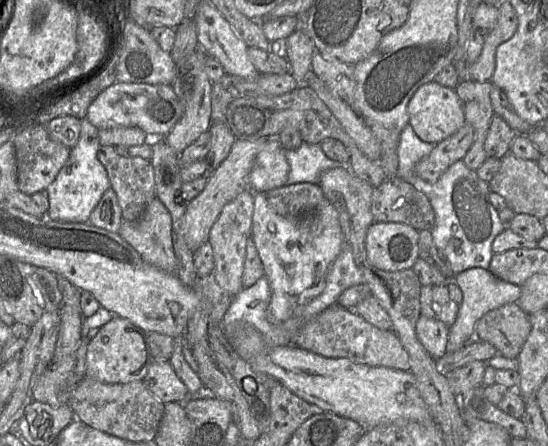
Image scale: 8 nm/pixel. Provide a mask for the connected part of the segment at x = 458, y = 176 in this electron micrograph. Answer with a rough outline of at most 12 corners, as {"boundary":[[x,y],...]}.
{"boundary":[[401,132],[396,176],[429,198],[432,238],[457,275],[488,269],[506,228],[489,184],[463,160],[434,183],[415,165],[434,146]]}

